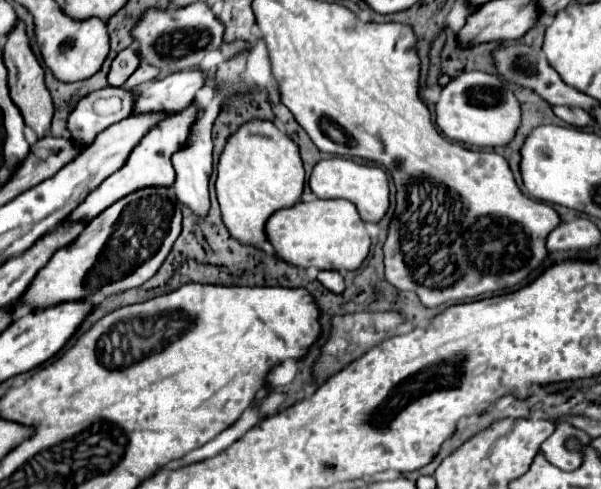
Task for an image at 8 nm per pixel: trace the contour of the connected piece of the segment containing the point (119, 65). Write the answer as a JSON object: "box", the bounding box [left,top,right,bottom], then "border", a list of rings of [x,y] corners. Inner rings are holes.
{"box":[108,48,140,86],"border":[[[126,48],[122,50],[112,66],[110,66],[110,72],[108,72],[108,84],[110,86],[124,86],[124,82],[128,80],[128,76],[138,68],[140,60],[136,58],[136,52],[132,48]]]}

